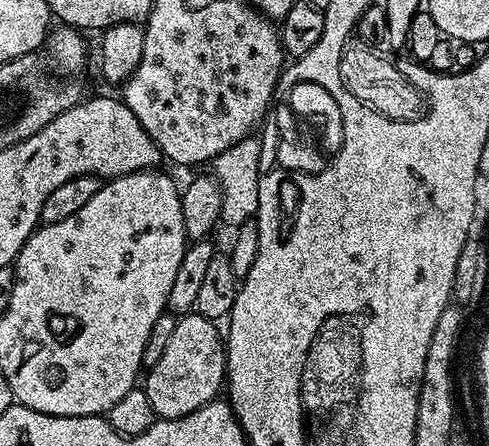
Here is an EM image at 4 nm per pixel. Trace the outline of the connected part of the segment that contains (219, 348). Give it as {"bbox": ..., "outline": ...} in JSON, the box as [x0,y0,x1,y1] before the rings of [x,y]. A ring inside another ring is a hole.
{"bbox":[142,313,226,417],"outline":[[[195,313],[177,318],[162,357],[158,357],[153,367],[147,368],[142,379],[144,392],[150,397],[157,417],[186,417],[221,394],[226,383],[226,343],[221,328],[219,331],[216,327],[219,326],[213,320]]]}

